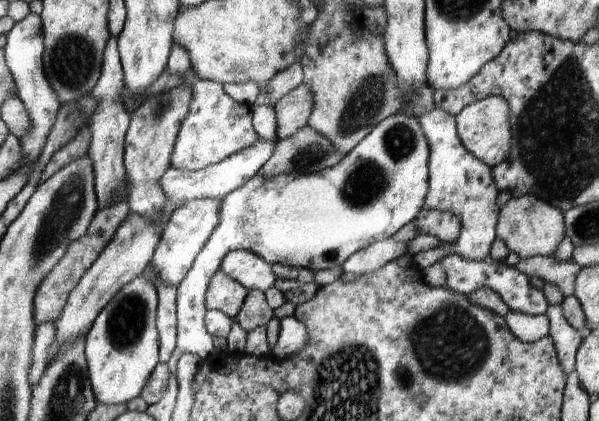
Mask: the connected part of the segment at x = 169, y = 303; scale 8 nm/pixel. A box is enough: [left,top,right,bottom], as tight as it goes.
[158,284,177,362]

